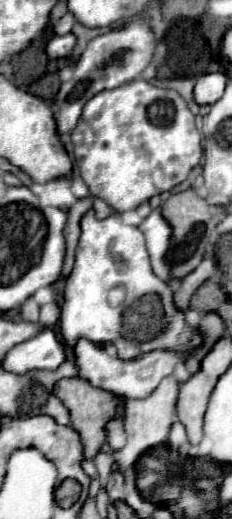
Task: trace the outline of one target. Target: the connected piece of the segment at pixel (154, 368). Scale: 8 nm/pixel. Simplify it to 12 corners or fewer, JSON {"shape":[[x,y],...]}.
{"shape":[[78,339],[82,379],[118,397],[140,399],[172,375],[182,353],[150,351],[138,361],[108,357]]}

